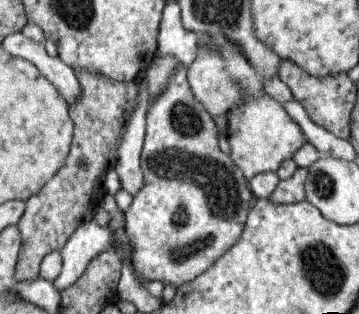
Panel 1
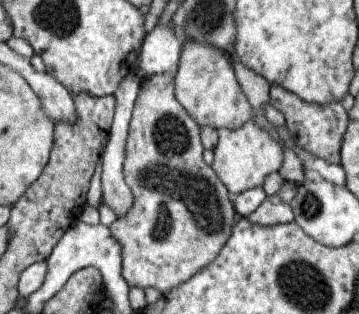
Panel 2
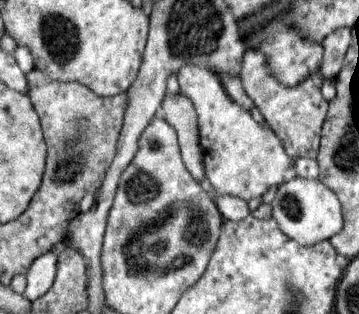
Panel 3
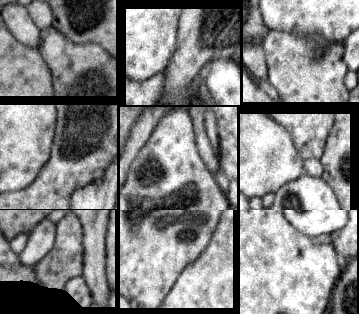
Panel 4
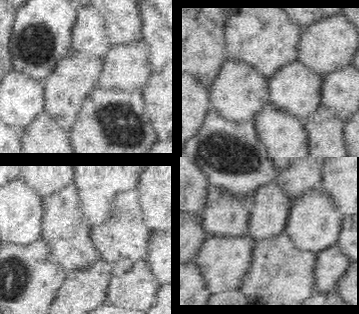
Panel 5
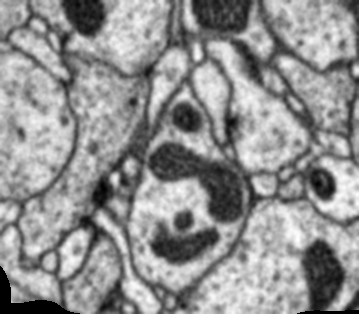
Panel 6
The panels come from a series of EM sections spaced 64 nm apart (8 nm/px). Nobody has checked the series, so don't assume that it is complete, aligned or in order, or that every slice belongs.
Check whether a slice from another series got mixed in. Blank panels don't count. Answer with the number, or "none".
5

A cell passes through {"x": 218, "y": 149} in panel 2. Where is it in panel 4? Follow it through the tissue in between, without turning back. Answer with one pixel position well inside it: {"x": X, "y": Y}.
{"x": 253, "y": 154}

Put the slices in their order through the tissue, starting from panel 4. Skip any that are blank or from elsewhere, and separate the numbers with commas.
4, 3, 6, 1, 2

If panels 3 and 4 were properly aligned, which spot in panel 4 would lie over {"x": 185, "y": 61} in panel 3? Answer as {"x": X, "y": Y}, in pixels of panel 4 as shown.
{"x": 211, "y": 54}

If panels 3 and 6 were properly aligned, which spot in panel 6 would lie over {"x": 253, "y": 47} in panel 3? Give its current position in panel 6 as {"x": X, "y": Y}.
{"x": 285, "y": 23}

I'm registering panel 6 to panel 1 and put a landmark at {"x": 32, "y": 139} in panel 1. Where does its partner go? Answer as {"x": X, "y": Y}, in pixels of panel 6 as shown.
{"x": 32, "y": 136}

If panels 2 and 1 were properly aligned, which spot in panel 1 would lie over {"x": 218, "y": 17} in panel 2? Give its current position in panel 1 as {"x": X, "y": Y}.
{"x": 227, "y": 1}

